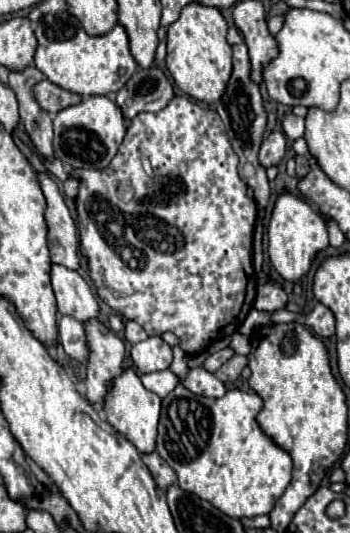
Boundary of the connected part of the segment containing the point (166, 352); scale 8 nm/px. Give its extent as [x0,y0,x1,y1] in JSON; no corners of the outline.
[132,337,172,373]

